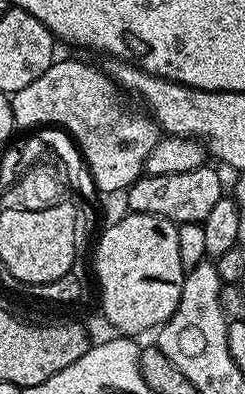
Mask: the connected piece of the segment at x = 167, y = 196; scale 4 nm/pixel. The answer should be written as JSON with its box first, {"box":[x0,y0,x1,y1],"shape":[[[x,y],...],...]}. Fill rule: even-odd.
{"box":[123,164,223,225],"shape":[[[208,164],[195,171],[182,171],[180,175],[142,175],[134,185],[124,190],[123,198],[129,206],[128,212],[162,217],[177,225],[205,221],[207,214],[219,203],[223,195],[221,177]]]}

